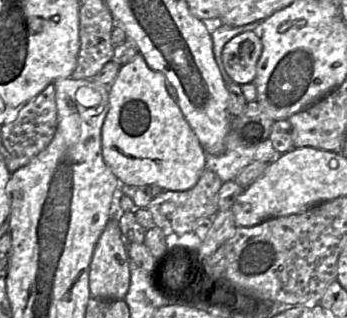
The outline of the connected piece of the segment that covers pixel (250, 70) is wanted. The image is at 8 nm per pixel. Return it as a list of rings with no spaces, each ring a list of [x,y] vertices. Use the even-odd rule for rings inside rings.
[[[244,32],[228,41],[222,51],[225,70],[238,84],[254,82],[263,45],[259,33]]]

